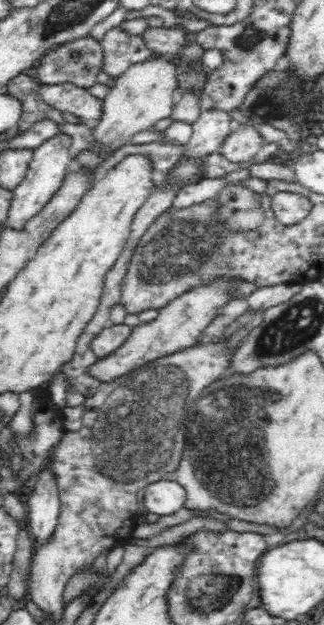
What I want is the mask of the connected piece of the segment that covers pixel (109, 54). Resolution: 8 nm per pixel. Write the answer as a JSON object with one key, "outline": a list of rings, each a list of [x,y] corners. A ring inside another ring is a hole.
{"outline":[[[121,22],[113,30],[106,32],[100,41],[104,50],[102,70],[113,77],[119,77],[129,66],[157,55],[148,50],[143,35],[128,35],[120,30],[120,24]]]}

